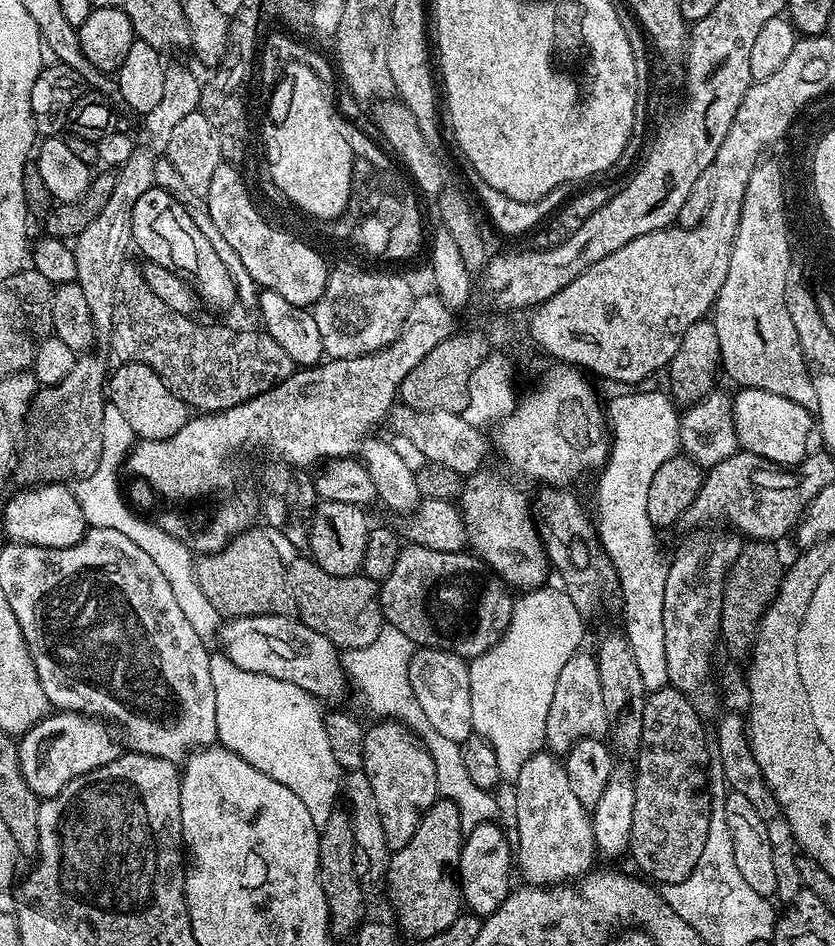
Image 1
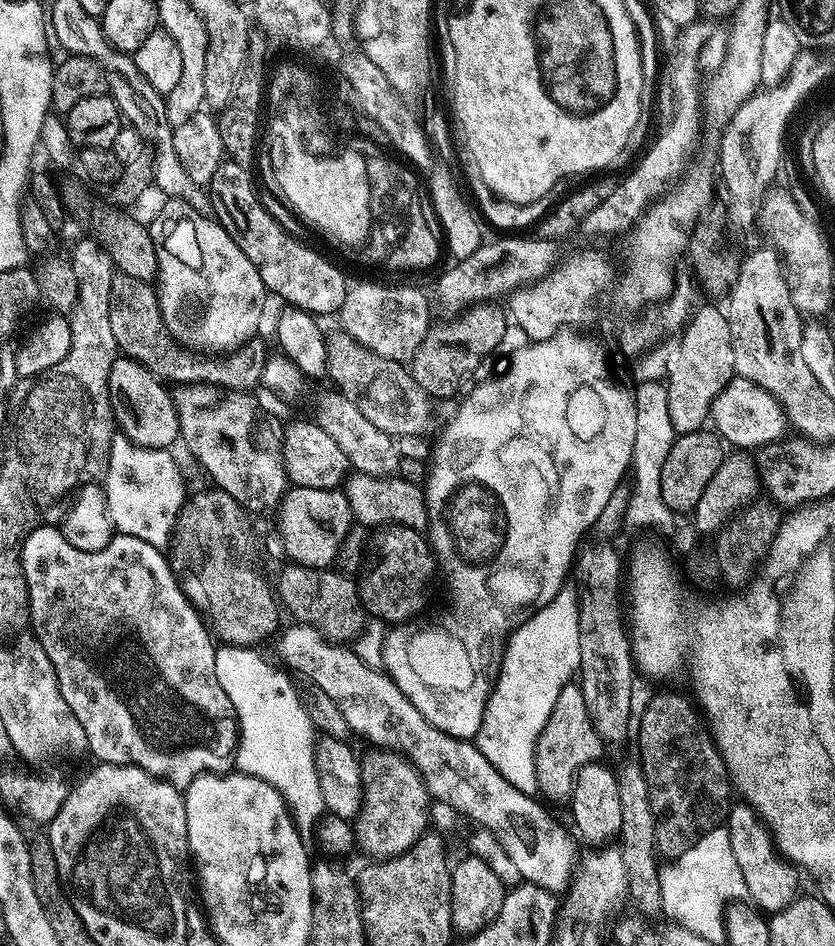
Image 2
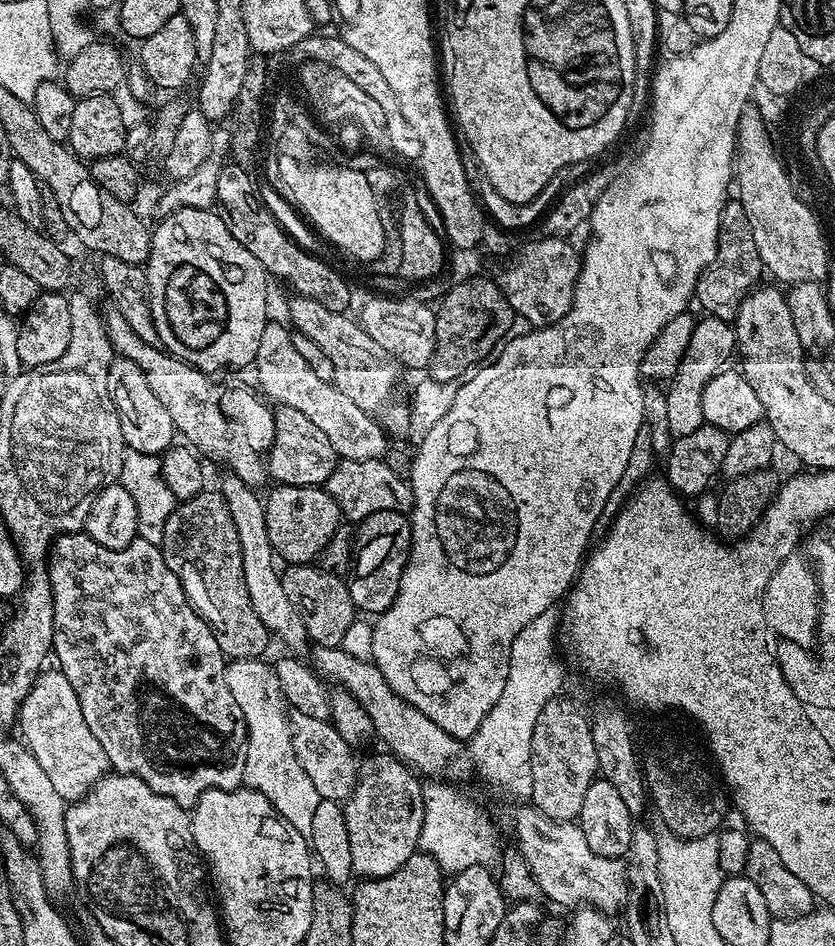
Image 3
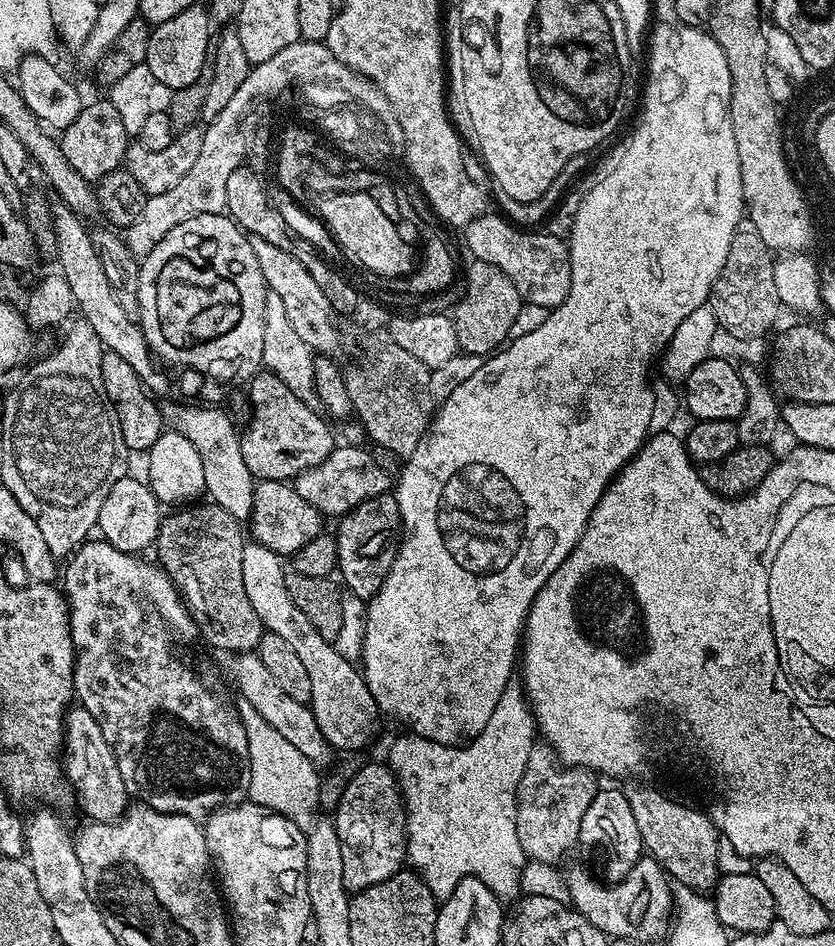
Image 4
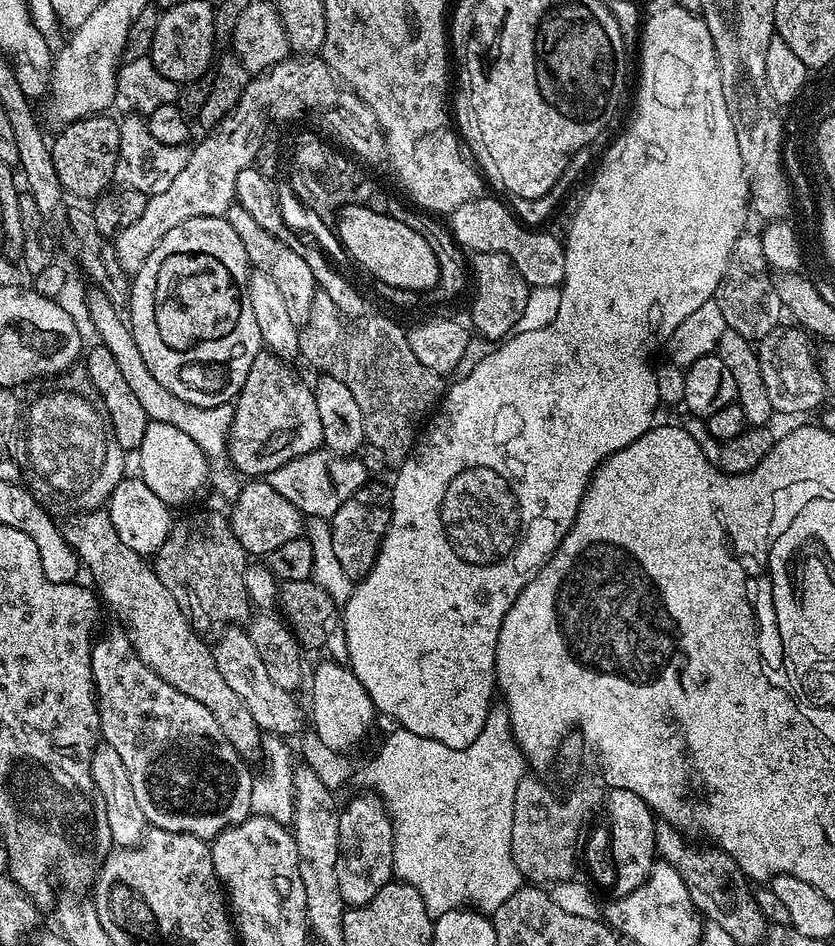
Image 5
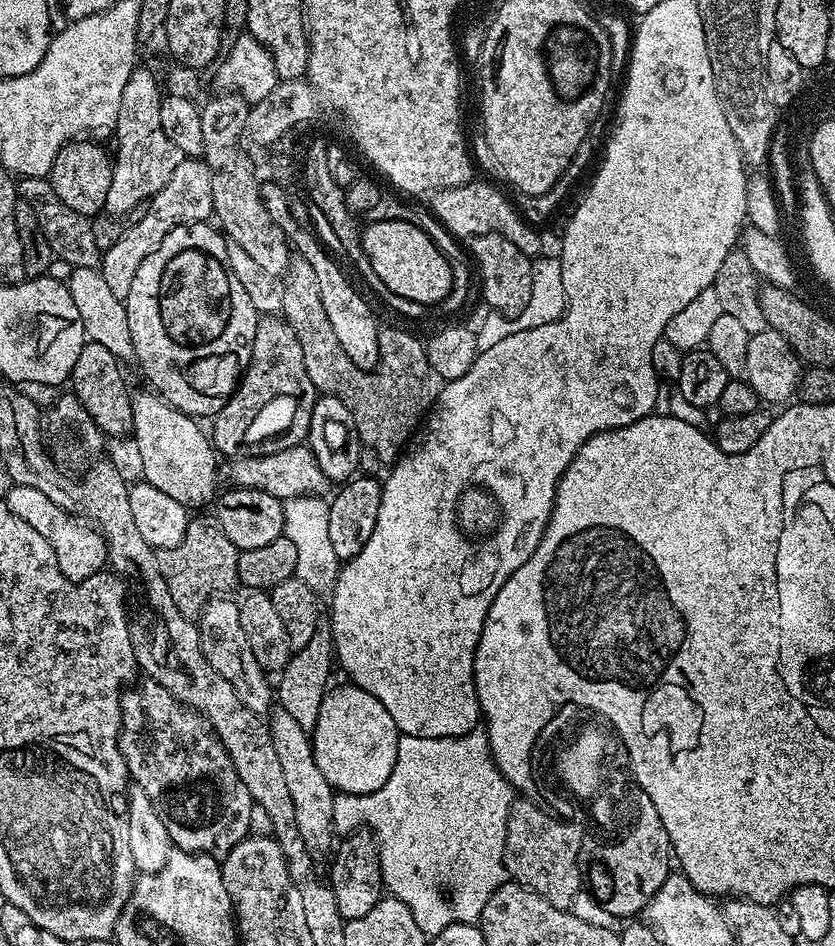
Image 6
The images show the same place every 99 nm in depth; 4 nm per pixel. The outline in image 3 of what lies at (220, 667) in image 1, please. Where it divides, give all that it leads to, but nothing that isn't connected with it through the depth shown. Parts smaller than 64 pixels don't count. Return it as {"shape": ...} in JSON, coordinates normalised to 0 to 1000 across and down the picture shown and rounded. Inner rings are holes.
{"shape":[[[315,697],[279,698],[269,705],[268,716],[280,734],[280,742],[290,746],[292,762],[297,765],[297,792],[295,793],[295,814],[292,829],[314,839],[328,852],[328,856],[357,882],[369,886],[375,872],[376,856],[383,848],[376,827],[366,822],[366,814],[357,805],[350,788],[350,777],[345,771],[345,753],[334,733],[331,711],[316,703]]]}

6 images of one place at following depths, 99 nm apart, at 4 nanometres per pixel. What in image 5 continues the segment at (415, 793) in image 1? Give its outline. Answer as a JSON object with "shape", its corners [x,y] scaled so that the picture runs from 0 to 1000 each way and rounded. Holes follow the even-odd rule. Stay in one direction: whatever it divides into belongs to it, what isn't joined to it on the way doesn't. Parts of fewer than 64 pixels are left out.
{"shape":[[[426,841],[417,851],[406,855],[405,869],[405,911],[402,912],[402,927],[405,941],[410,945],[413,957],[428,960],[457,937],[462,937],[471,929],[469,908],[472,907],[472,882],[469,867],[465,864],[465,856],[460,853],[454,841]]]}

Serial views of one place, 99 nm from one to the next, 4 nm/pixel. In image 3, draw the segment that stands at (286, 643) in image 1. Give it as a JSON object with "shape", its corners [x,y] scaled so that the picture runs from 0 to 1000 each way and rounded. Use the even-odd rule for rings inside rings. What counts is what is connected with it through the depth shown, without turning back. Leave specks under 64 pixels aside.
{"shape":[[[380,684],[376,706],[384,716],[395,718],[411,730],[418,732],[443,755],[443,763],[453,782],[461,786],[468,798],[480,802],[485,808],[496,810],[497,815],[508,822],[527,822],[532,815],[551,799],[552,783],[544,781],[525,763],[515,763],[505,751],[491,746],[457,717],[444,697],[412,689],[411,684]],[[629,852],[614,856],[613,875],[618,878],[616,896],[630,909],[651,951],[662,951],[679,962],[704,957],[727,966],[737,966],[741,960],[744,963],[750,947],[749,919],[741,908],[727,909],[725,905],[709,904],[693,870],[660,867],[644,855]]]}

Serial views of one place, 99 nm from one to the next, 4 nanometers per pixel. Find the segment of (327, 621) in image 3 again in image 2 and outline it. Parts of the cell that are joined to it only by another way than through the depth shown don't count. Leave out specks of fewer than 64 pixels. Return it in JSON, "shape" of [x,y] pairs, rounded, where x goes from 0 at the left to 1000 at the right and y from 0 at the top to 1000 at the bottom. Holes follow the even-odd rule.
{"shape":[[[349,594],[341,595],[340,598],[335,610],[328,613],[328,625],[339,646],[344,650],[346,647],[351,656],[381,666],[381,670],[393,677],[425,678],[435,668],[438,659],[436,637],[428,614],[420,608],[398,600],[372,600]]]}

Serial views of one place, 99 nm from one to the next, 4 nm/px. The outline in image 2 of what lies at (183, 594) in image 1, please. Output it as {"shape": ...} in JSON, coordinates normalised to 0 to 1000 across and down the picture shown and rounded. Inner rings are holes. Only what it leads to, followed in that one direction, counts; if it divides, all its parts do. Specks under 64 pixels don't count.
{"shape":[[[135,460],[127,498],[122,503],[122,515],[125,531],[129,536],[129,547],[134,550],[135,559],[143,566],[170,569],[170,573],[193,581],[205,576],[211,560],[211,550],[216,547],[216,536],[220,534],[223,527],[220,505],[206,480],[200,474],[171,474],[162,469],[154,461]]]}

